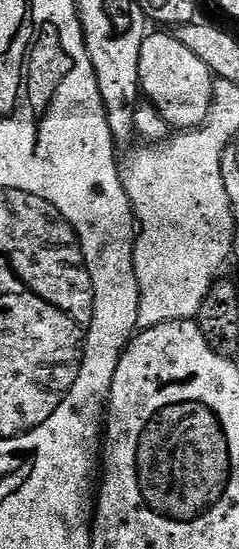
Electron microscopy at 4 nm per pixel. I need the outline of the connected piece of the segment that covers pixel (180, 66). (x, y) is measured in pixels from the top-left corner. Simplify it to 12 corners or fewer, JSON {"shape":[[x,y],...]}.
{"shape":[[149,33],[143,97],[177,131],[212,111],[211,68],[171,33]]}

